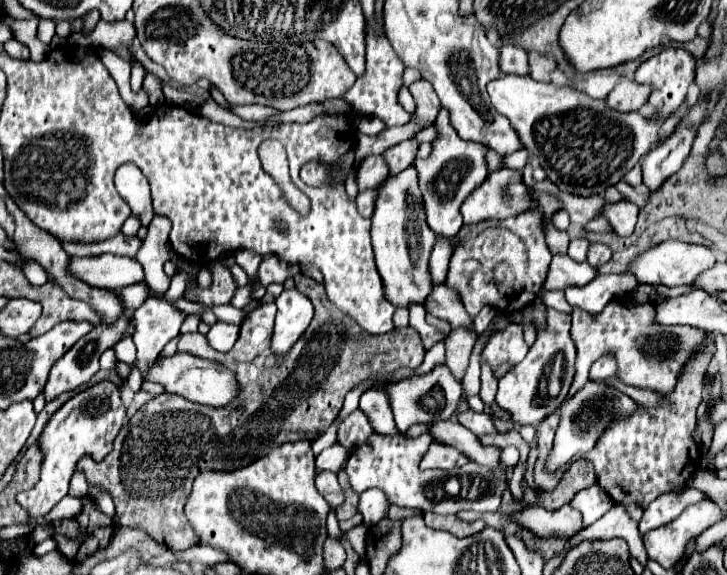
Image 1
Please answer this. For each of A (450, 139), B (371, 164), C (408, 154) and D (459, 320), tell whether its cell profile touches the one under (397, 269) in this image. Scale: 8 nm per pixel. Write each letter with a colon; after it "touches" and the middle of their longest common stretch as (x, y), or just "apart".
A: touches (423, 203)
B: touches (383, 182)
C: touches (401, 171)
D: touches (429, 295)

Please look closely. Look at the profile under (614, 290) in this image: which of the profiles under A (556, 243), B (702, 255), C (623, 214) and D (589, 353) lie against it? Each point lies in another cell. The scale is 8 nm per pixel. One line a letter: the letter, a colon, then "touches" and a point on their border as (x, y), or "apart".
A: apart
B: touches (633, 277)
C: apart
D: touches (601, 311)

